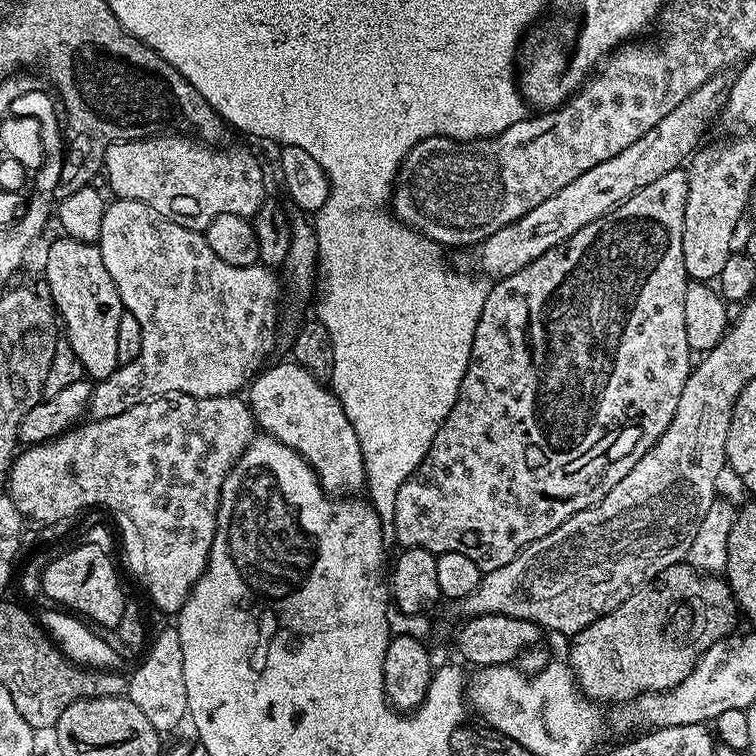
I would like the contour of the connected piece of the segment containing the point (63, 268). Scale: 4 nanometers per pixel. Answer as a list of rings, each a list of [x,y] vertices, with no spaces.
[[[65,235],[59,239],[49,246],[44,256],[47,295],[58,313],[63,339],[70,342],[70,350],[82,362],[85,377],[105,380],[118,367],[118,318],[126,309],[114,286],[114,278],[110,278],[110,270],[106,270],[106,262],[102,262],[99,247]]]

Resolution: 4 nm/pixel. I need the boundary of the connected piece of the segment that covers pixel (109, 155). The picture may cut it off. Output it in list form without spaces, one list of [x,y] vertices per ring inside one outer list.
[[[161,134],[149,136],[147,140],[122,140],[107,145],[102,159],[113,197],[142,202],[170,222],[178,222],[178,226],[203,230],[218,214],[252,218],[266,199],[264,172],[255,154],[244,148],[224,149],[224,146],[209,146],[179,134]]]

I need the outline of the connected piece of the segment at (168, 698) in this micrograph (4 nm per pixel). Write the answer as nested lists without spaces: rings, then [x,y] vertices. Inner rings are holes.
[[[175,626],[164,628],[156,636],[148,657],[137,666],[128,676],[128,699],[146,714],[146,719],[154,730],[161,734],[172,732],[180,723],[185,723],[188,716],[186,702],[186,678],[182,670],[182,642],[178,638]]]

